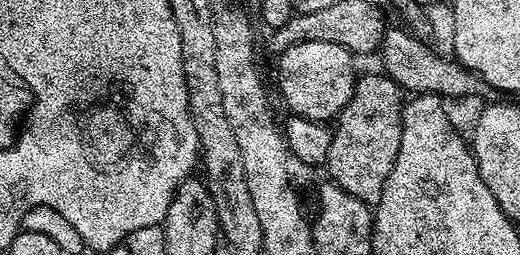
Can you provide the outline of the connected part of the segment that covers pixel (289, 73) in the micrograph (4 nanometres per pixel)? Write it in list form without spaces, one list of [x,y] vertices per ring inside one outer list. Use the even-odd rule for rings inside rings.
[[[298,42],[281,52],[277,59],[279,59],[278,85],[282,88],[282,95],[286,99],[287,107],[291,109],[289,110],[291,114],[308,121],[326,123],[337,118],[343,107],[354,96],[356,72],[354,73],[354,65],[350,62],[352,54],[343,46],[338,46],[336,43]]]

